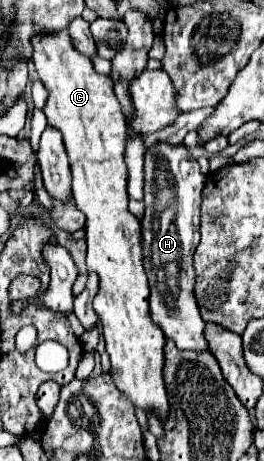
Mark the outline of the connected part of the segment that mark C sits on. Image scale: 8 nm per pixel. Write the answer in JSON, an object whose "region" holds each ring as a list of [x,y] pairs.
{"region":[[[66,29],[56,35],[34,37],[32,45],[32,61],[40,81],[50,91],[44,113],[48,125],[62,133],[72,169],[74,201],[86,215],[86,263],[88,271],[100,277],[94,311],[104,329],[106,351],[112,361],[110,375],[116,387],[126,393],[136,407],[152,409],[156,417],[164,421],[168,415],[168,399],[162,381],[166,339],[160,327],[150,319],[150,289],[142,267],[140,221],[128,211],[128,167],[124,161],[128,127],[122,107],[114,95],[110,77],[94,71],[90,59],[72,47]]]}

